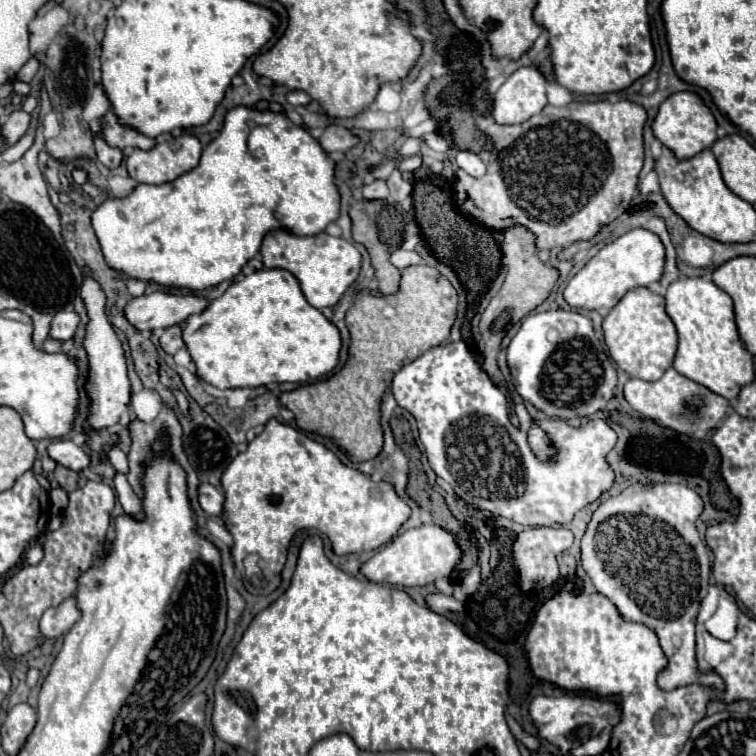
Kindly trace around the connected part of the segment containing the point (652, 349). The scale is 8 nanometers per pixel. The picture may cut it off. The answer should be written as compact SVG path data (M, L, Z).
M648 287L628 291L604 317L602 329L610 357L628 373L628 377L658 381L658 377L672 367L674 353L678 349L678 333L674 333L674 323L666 317L666 299Z

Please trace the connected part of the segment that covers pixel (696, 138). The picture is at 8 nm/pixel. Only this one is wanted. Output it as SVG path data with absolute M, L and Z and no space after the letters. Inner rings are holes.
M680 91L670 95L662 105L660 111L654 119L654 135L656 139L662 141L662 145L670 147L680 159L690 159L696 153L700 153L702 149L712 147L712 143L716 141L716 129L718 123L712 115L712 111L706 107L706 103L692 91Z

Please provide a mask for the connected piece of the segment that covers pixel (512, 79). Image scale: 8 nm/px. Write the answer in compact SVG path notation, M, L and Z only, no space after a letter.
M536 65L514 71L494 95L492 115L496 123L516 125L540 113L548 103L546 85L548 79Z

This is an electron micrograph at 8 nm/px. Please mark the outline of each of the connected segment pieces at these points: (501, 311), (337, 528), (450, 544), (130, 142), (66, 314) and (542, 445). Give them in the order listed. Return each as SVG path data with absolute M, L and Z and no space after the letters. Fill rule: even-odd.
M514 225L514 227L504 231L502 253L504 253L504 261L508 265L508 275L506 275L506 281L504 281L502 289L494 295L494 299L490 301L490 305L486 307L486 311L484 311L482 319L480 319L480 333L482 333L484 341L486 341L482 369L490 375L494 385L498 385L502 391L506 391L504 377L502 377L502 373L498 369L498 363L496 363L500 343L502 343L504 335L508 333L508 329L514 323L524 319L530 311L534 311L538 305L542 305L548 299L550 291L554 289L554 285L558 281L560 271L550 267L550 265L546 265L544 261L540 261L538 247L536 247L536 237L524 225Z
M270 419L266 429L252 443L248 443L248 449L226 467L222 475L222 487L226 495L226 529L234 537L232 559L236 563L236 571L244 577L244 559L252 553L260 555L262 571L274 573L274 577L270 577L270 585L266 585L266 593L272 593L282 585L286 551L296 531L320 529L332 541L336 555L366 553L386 545L410 517L410 507L398 497L392 483L372 481L370 475L344 465L326 445L276 419Z
M422 525L416 529L408 529L398 535L390 545L382 547L372 559L362 565L362 575L374 583L386 585L430 585L436 579L448 577L458 563L462 561L462 549L458 549L458 541L454 533L446 533L446 529L438 529L438 525Z
M110 109L106 115L104 115L104 127L102 127L102 137L106 139L108 145L112 147L138 147L138 149L154 149L156 145L156 139L152 137L146 137L144 133L136 131L134 127L128 127L128 125L122 125L118 115Z
M62 309L54 315L52 319L52 329L50 329L50 337L60 339L60 341L68 341L70 337L74 337L76 329L80 323L80 315L74 309Z
M536 423L530 427L528 431L528 441L530 441L530 447L534 449L534 455L540 459L540 461L550 461L552 455L556 453L556 449L552 447L550 443L550 437L548 433L544 433L542 427L538 427Z

